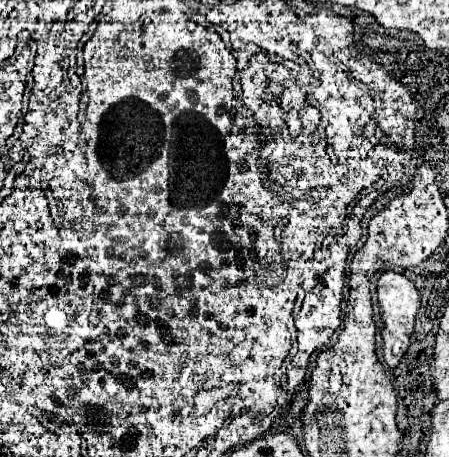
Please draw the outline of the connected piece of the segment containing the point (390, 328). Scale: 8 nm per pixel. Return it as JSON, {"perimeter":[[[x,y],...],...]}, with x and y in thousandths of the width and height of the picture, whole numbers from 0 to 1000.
{"perimeter":[[[855,595],[842,608],[842,661],[846,661],[846,678],[851,678],[851,705],[855,705],[855,722],[851,722],[851,740],[855,740],[855,792],[869,805],[882,805],[886,792],[895,788],[895,779],[904,775],[909,757],[913,757],[913,735],[922,726],[922,700],[927,700],[927,683],[935,674],[935,643],[927,635],[927,626],[891,595]]]}

